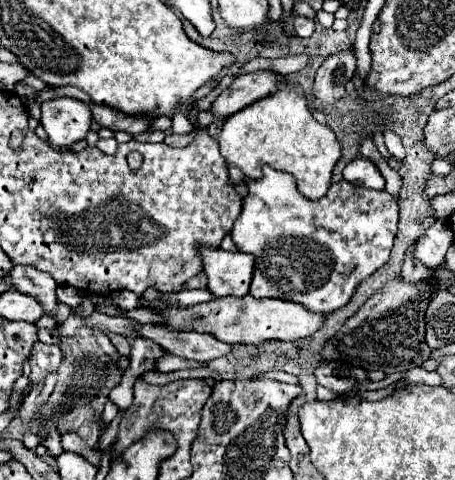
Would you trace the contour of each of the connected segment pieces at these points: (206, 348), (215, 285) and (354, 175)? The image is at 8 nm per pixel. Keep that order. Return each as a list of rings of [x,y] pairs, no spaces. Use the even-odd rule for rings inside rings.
[[[153,324],[139,326],[139,332],[145,338],[167,348],[173,356],[191,358],[199,362],[208,362],[231,352],[231,344],[225,344],[209,334],[199,334],[193,331],[171,332],[161,326],[153,326]]]
[[[201,248],[203,270],[209,276],[209,290],[221,296],[245,296],[255,270],[255,256],[245,252],[225,252],[221,248]]]
[[[357,156],[353,162],[349,162],[345,166],[343,178],[357,184],[357,186],[363,186],[363,188],[385,190],[385,178],[377,170],[377,166],[371,160],[363,158],[363,156]]]

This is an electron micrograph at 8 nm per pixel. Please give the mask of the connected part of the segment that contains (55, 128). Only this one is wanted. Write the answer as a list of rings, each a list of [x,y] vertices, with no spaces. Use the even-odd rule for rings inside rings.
[[[55,98],[41,104],[41,124],[55,148],[71,146],[91,130],[91,106],[77,98]]]

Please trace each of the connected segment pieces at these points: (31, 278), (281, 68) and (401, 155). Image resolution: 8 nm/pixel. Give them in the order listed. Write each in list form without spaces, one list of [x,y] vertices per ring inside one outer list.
[[[19,264],[19,266],[13,266],[5,274],[5,280],[11,284],[13,290],[33,296],[43,306],[45,314],[55,316],[55,312],[59,310],[59,300],[55,296],[57,282],[53,282],[53,278],[49,278],[49,274],[39,272],[33,266]]]
[[[305,54],[290,55],[288,57],[278,59],[257,57],[245,64],[238,75],[257,70],[271,70],[283,75],[288,75],[304,68],[308,64],[308,61],[309,57]]]
[[[388,130],[384,133],[384,142],[389,152],[402,162],[405,158],[405,150],[401,138],[391,130]]]

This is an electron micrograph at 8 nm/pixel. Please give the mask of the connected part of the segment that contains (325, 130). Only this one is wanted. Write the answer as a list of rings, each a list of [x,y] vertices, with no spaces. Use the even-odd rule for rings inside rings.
[[[285,84],[277,94],[229,116],[219,134],[219,152],[251,180],[263,178],[263,164],[283,164],[283,172],[295,176],[297,190],[309,200],[319,200],[329,190],[333,166],[341,156],[333,130],[313,118],[301,86],[295,84]]]

